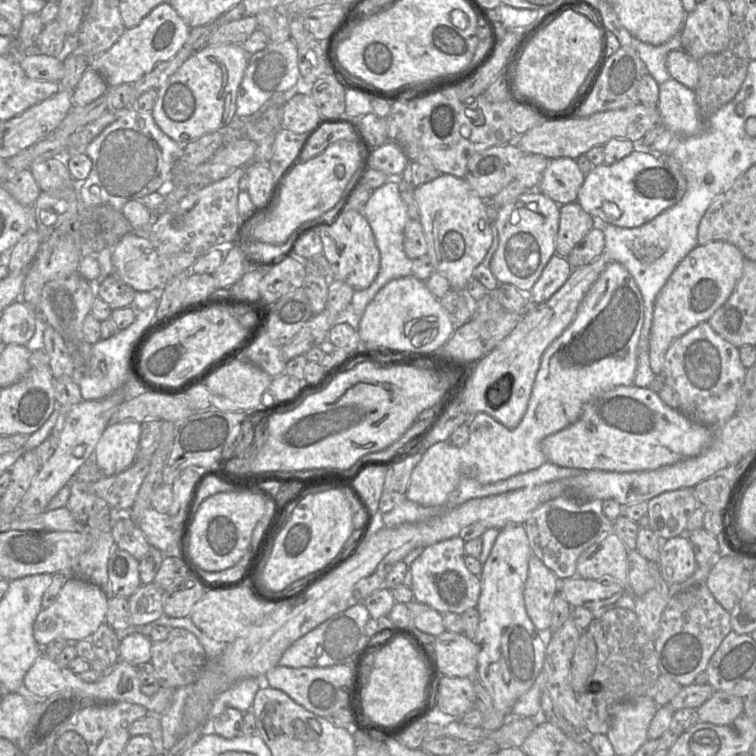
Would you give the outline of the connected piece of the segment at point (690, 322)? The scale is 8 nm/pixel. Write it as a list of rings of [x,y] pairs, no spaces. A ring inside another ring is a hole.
[[[717,240],[697,245],[677,265],[654,304],[649,361],[655,375],[661,374],[665,355],[671,344],[698,324],[707,322],[730,297],[742,276],[744,260],[738,247]]]

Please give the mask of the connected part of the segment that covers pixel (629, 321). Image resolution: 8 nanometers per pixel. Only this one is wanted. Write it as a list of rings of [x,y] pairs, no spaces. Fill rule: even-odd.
[[[616,261],[608,263],[604,271],[601,273],[599,278],[592,285],[592,287],[590,288],[590,290],[587,292],[584,299],[580,303],[573,322],[564,330],[564,332],[558,338],[556,338],[550,344],[550,346],[544,352],[541,358],[539,370],[535,377],[527,410],[519,425],[514,429],[508,429],[500,422],[498,422],[496,419],[494,419],[493,417],[491,417],[486,413],[481,412],[473,415],[471,417],[471,421],[469,422],[469,431],[470,431],[469,440],[465,445],[458,447],[451,444],[450,441],[441,441],[430,446],[423,452],[420,462],[412,470],[407,491],[405,493],[406,499],[424,507],[445,505],[449,495],[456,489],[463,476],[471,476],[475,478],[480,484],[488,485],[506,480],[518,474],[526,473],[528,471],[537,469],[543,464],[545,464],[548,460],[546,455],[543,453],[541,449],[541,443],[546,437],[555,434],[563,430],[564,428],[568,427],[569,425],[575,423],[580,417],[584,405],[592,398],[606,391],[609,391],[617,386],[633,385],[637,369],[637,348],[643,323],[644,323],[644,300],[641,291],[639,290],[639,287],[637,286],[634,278],[621,263]]]

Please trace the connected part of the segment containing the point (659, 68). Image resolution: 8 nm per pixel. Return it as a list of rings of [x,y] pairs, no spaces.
[[[679,30],[669,41],[657,46],[632,36],[632,47],[645,64],[648,73],[658,84],[662,84],[671,77],[666,67],[666,57],[671,50],[681,48],[681,32]]]

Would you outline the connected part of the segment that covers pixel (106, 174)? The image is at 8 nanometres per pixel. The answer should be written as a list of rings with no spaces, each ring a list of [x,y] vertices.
[[[134,106],[110,111],[119,111],[118,118],[94,138],[85,150],[85,154],[92,162],[92,168],[88,177],[82,183],[78,183],[78,199],[81,208],[108,205],[116,211],[121,211],[131,200],[141,200],[153,192],[166,192],[167,187],[170,186],[172,168],[183,153],[184,146],[161,131],[151,112],[140,111]]]

